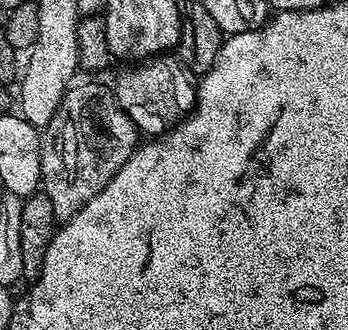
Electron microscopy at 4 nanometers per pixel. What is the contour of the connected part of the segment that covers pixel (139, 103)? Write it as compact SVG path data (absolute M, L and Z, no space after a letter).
M163 54L137 66L123 68L126 69L112 83L112 91L116 102L128 114L139 133L157 138L193 112L194 103L198 101L196 76L177 55Z

